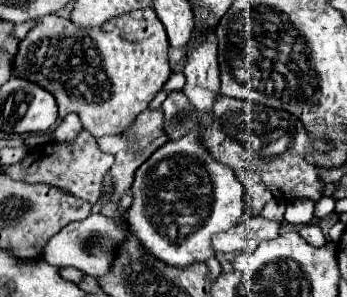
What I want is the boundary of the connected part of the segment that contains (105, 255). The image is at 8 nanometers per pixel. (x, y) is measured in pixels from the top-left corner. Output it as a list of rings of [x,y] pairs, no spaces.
[[[95,213],[83,221],[69,223],[69,227],[63,227],[57,235],[53,235],[53,239],[49,239],[49,243],[45,245],[43,259],[55,267],[69,265],[69,267],[75,267],[75,269],[91,275],[91,277],[101,277],[101,275],[109,273],[109,267],[113,263],[111,261],[113,251],[121,241],[123,241],[123,227],[117,225],[109,217]]]

